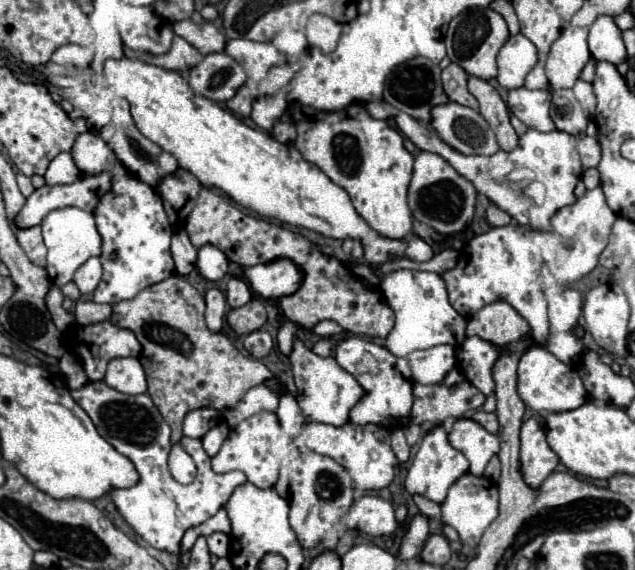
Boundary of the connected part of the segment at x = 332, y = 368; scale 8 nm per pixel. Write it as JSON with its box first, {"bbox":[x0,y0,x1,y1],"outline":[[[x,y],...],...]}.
{"bbox":[290,338,362,426],"outline":[[[294,338],[294,346],[290,352],[290,364],[296,380],[296,400],[308,422],[324,422],[332,426],[344,426],[348,422],[350,408],[360,400],[362,386],[350,376],[346,370],[338,366],[338,362],[330,358],[320,358],[312,350],[308,350],[298,338]]]}

